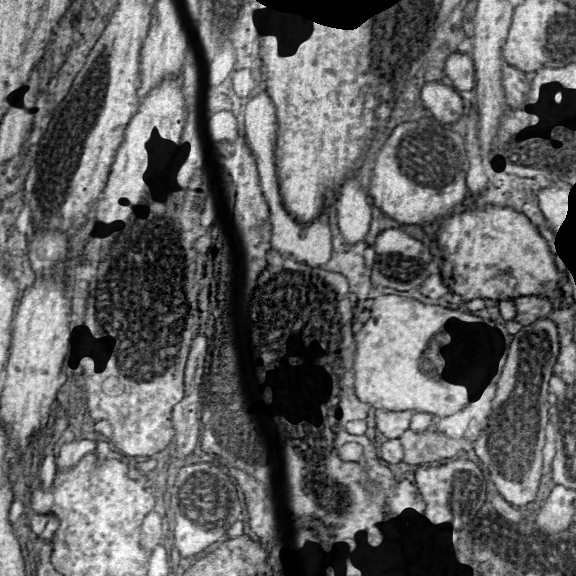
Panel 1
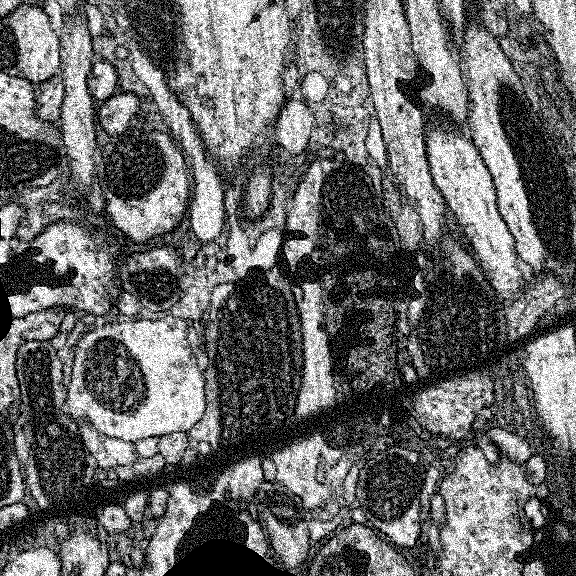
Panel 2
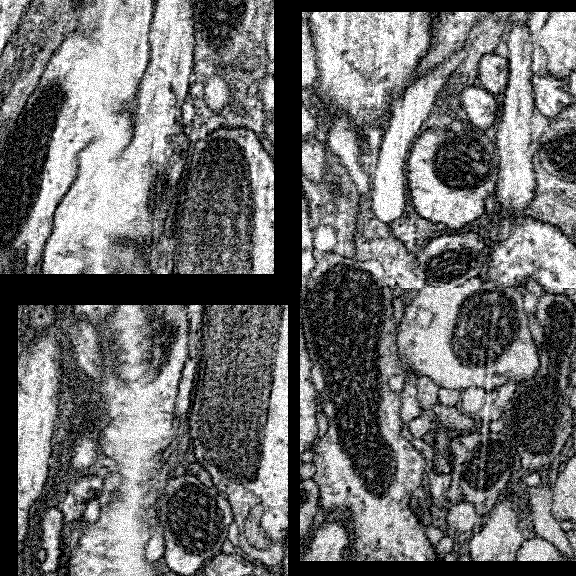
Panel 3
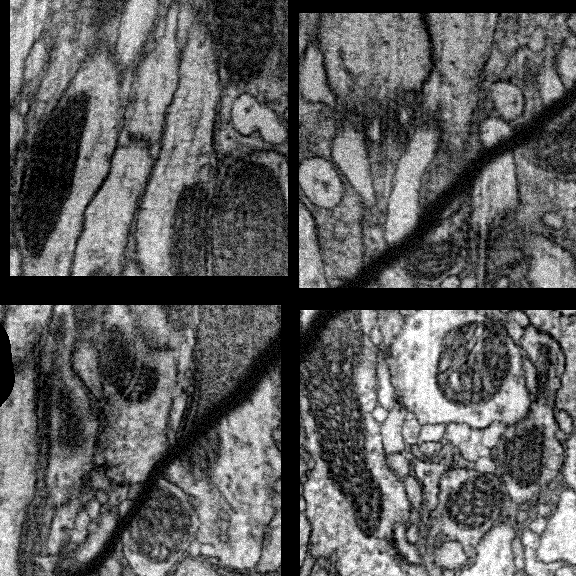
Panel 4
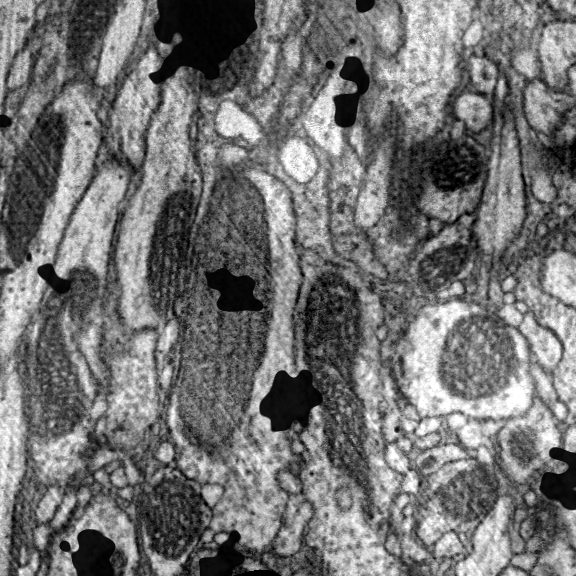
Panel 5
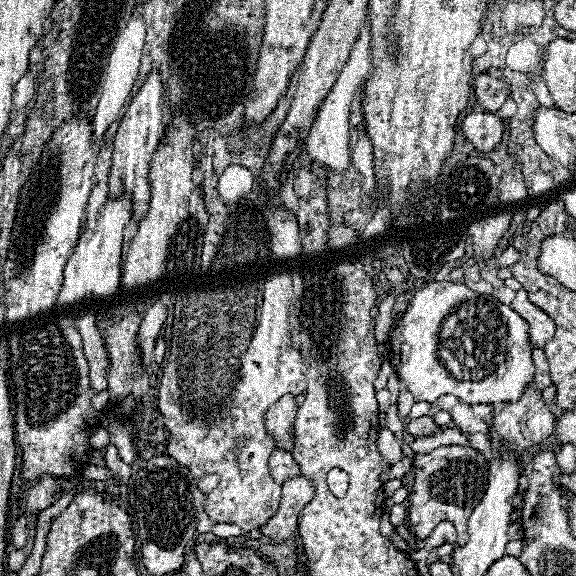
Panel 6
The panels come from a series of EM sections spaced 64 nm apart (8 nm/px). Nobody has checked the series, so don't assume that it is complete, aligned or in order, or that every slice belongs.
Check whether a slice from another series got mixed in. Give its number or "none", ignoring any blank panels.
none

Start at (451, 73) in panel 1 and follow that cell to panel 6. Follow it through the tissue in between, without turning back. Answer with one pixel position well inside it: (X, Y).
(491, 93)

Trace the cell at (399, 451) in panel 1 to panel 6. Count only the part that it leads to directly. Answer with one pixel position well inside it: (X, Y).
(389, 445)

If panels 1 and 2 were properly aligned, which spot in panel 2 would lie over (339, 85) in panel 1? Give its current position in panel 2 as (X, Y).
(218, 88)

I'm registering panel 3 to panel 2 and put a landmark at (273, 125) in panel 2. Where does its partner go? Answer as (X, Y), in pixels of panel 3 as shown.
(319, 118)

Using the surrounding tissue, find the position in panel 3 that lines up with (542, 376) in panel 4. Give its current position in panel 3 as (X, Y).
(554, 340)

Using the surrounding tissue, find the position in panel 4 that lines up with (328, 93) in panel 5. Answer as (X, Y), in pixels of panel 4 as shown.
(351, 117)

